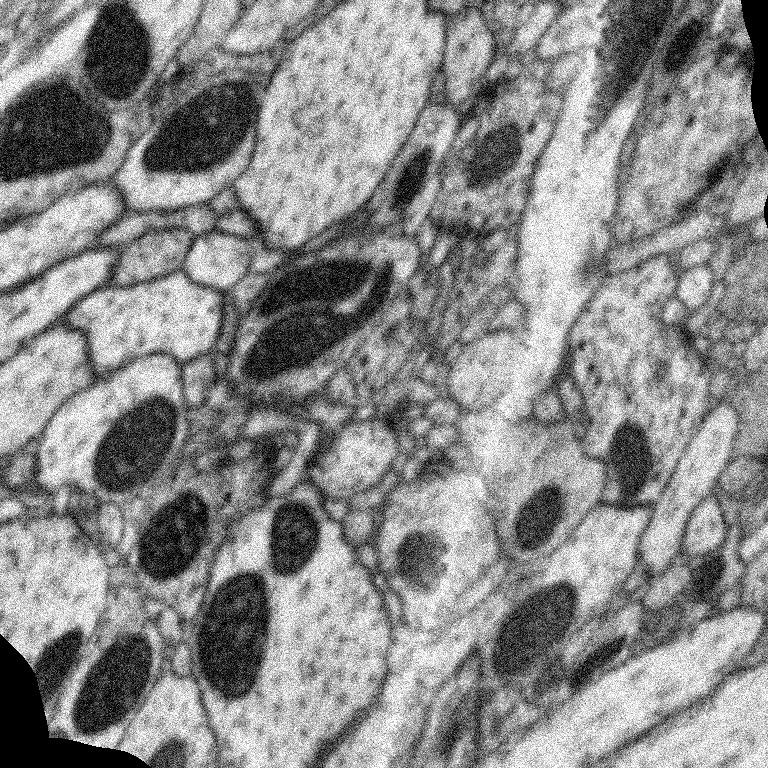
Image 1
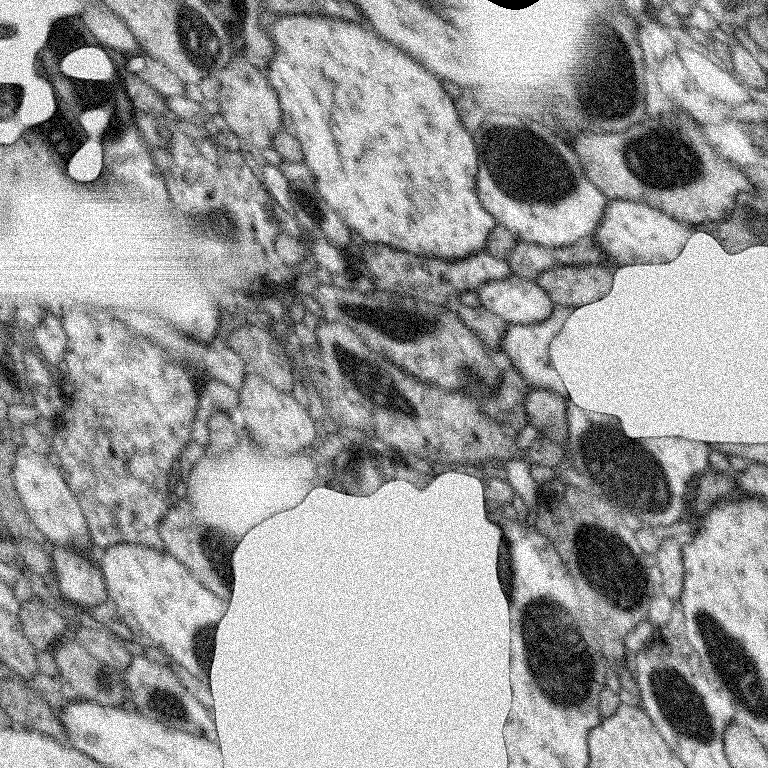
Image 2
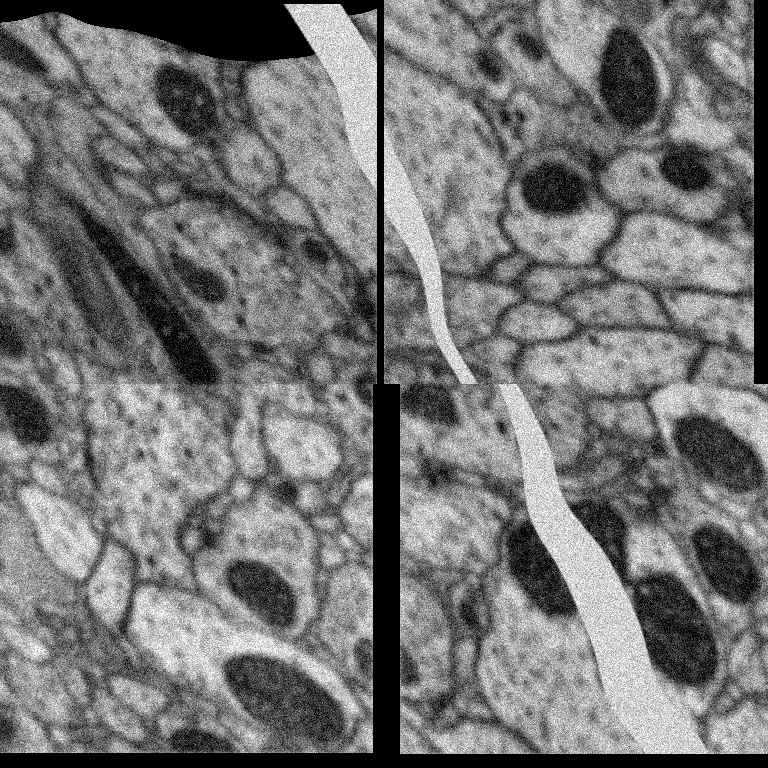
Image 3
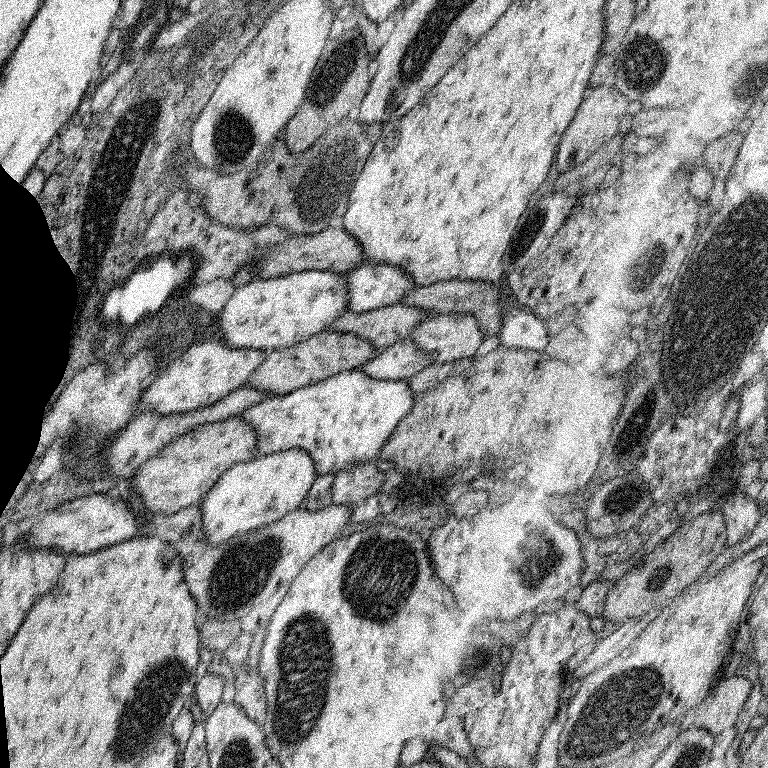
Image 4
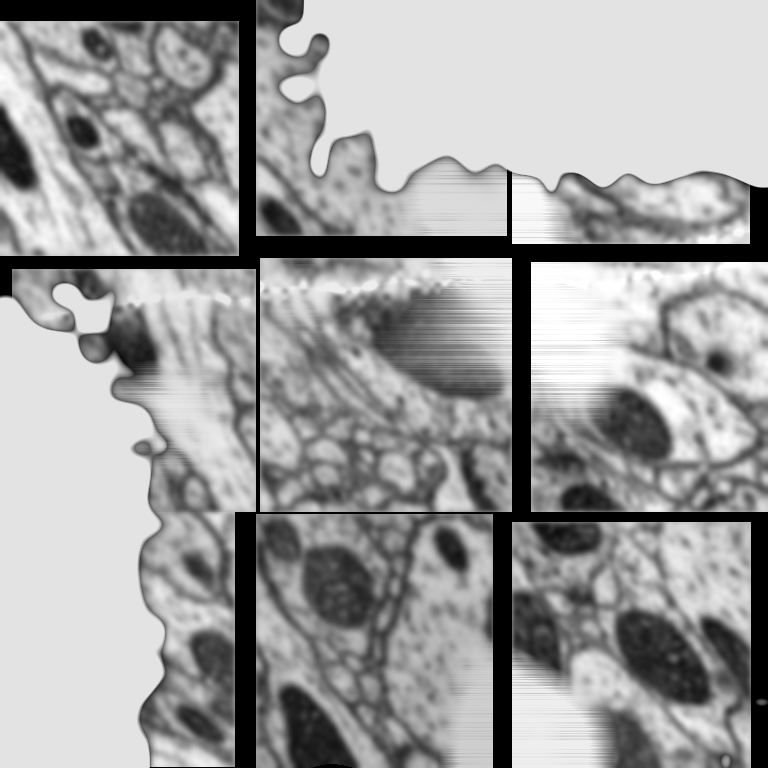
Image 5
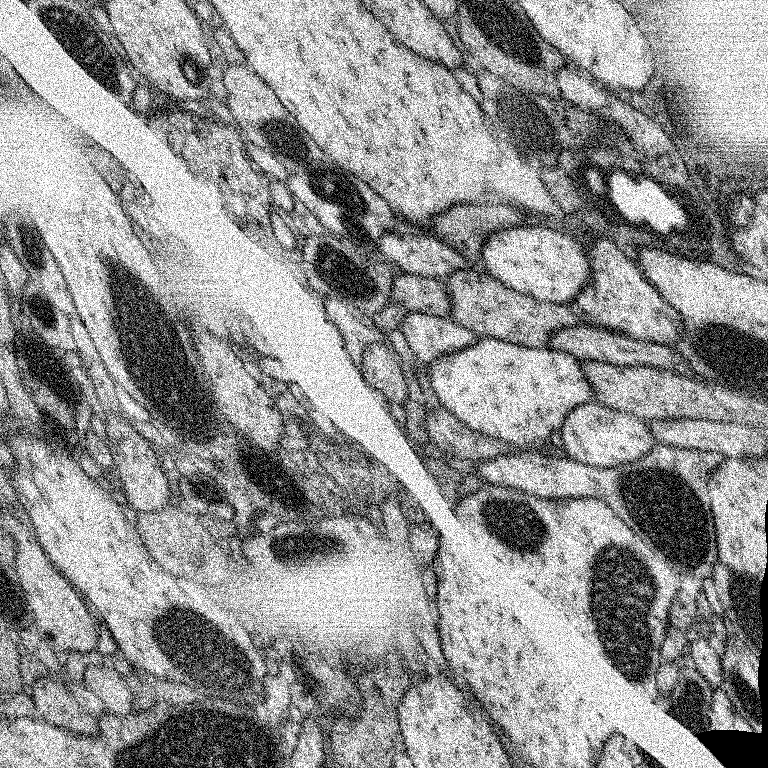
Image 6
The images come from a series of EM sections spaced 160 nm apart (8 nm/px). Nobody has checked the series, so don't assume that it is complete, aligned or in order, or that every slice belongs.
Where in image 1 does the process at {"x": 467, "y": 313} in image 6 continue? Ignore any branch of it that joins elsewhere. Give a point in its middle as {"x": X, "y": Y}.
{"x": 157, "y": 254}

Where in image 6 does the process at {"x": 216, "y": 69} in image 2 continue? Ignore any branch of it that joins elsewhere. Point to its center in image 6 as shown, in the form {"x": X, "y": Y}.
{"x": 163, "y": 38}

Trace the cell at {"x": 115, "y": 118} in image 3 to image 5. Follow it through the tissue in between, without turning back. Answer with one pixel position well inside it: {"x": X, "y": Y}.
{"x": 130, "y": 124}

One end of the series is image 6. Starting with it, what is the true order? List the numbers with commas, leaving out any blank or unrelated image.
6, 4, 3, 2, 1, 5

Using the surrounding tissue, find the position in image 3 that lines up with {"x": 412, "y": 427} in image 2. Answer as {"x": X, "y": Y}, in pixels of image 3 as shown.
{"x": 469, "y": 442}

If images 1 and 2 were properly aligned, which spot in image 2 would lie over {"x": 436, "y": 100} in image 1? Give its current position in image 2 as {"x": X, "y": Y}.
{"x": 289, "y": 151}

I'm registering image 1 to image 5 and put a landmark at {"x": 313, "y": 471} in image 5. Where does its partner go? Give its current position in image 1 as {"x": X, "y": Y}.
{"x": 443, "y": 426}

